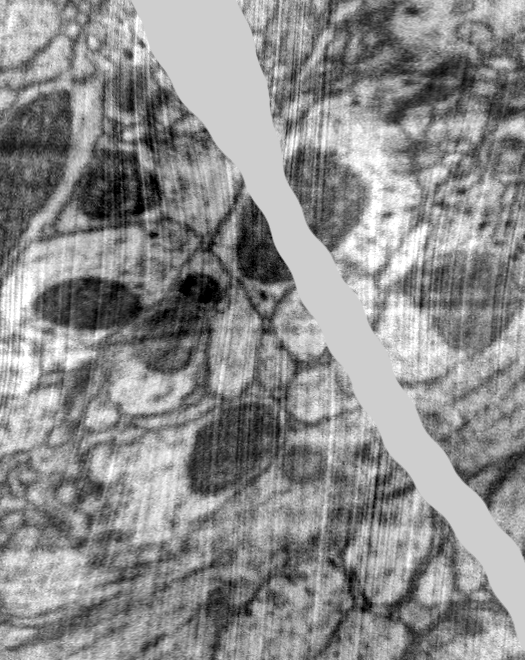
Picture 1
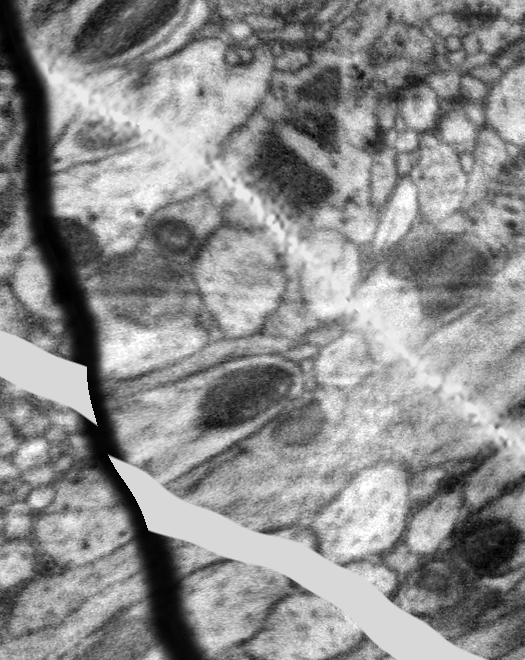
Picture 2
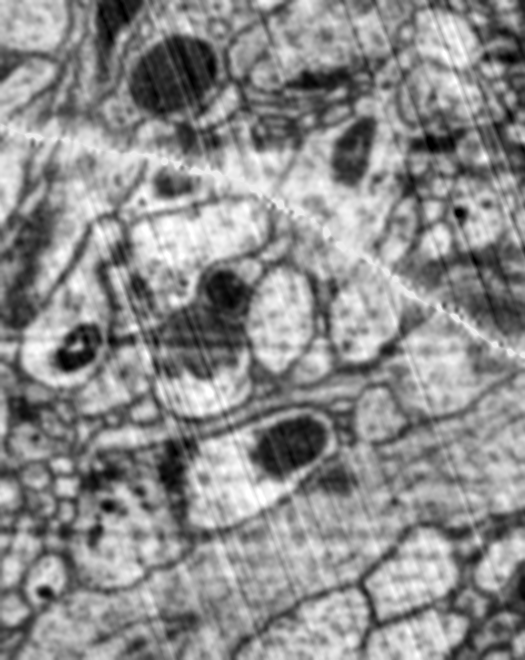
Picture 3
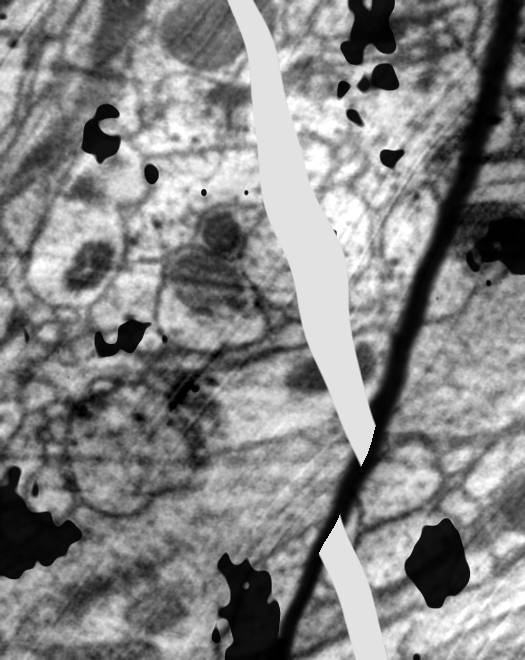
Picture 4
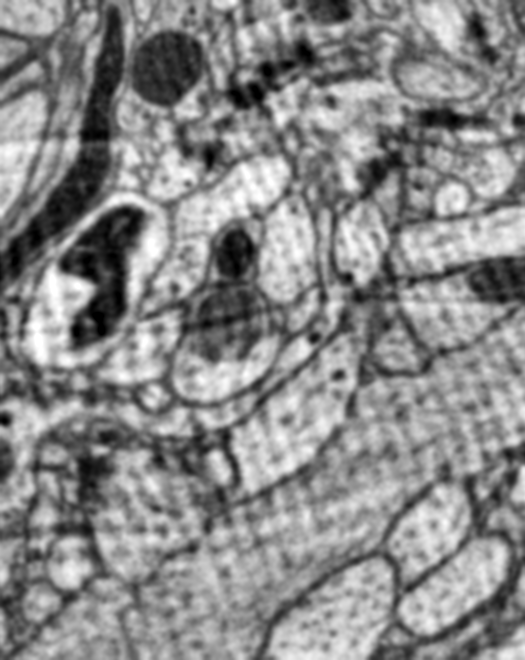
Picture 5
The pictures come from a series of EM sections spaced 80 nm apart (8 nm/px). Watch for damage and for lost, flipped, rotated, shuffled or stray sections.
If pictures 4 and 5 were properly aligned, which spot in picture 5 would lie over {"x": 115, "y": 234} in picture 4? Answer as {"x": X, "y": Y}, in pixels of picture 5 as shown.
{"x": 115, "y": 296}

